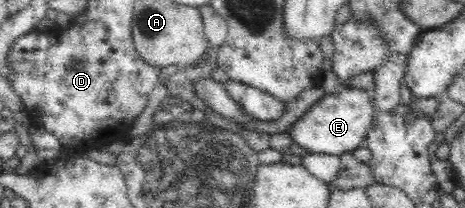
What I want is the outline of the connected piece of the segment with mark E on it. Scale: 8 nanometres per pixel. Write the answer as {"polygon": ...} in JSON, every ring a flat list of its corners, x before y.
{"polygon":[[344,87,332,94,324,94,288,130,293,143,305,148,307,152,340,156,353,152,363,145,367,132,373,125,374,105,371,104,369,87]]}

